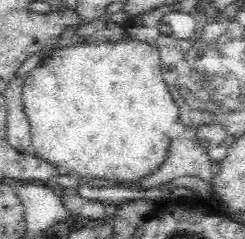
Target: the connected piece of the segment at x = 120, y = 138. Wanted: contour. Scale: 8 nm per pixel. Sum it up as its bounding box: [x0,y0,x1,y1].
[22,36,178,183]

